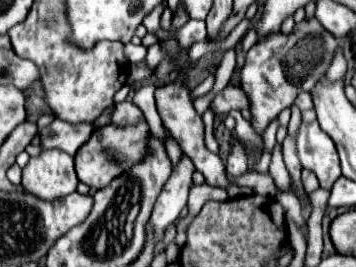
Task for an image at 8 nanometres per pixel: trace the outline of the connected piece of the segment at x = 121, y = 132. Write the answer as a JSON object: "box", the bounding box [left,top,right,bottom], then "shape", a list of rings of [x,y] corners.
{"box":[75,120,149,190],"shape":[[[139,120],[135,126],[117,126],[107,124],[103,128],[95,128],[91,138],[77,150],[75,156],[75,170],[83,184],[87,184],[91,190],[105,188],[111,180],[119,178],[121,174],[129,172],[135,164],[145,160],[145,154],[149,154],[149,124],[147,120]]]}

